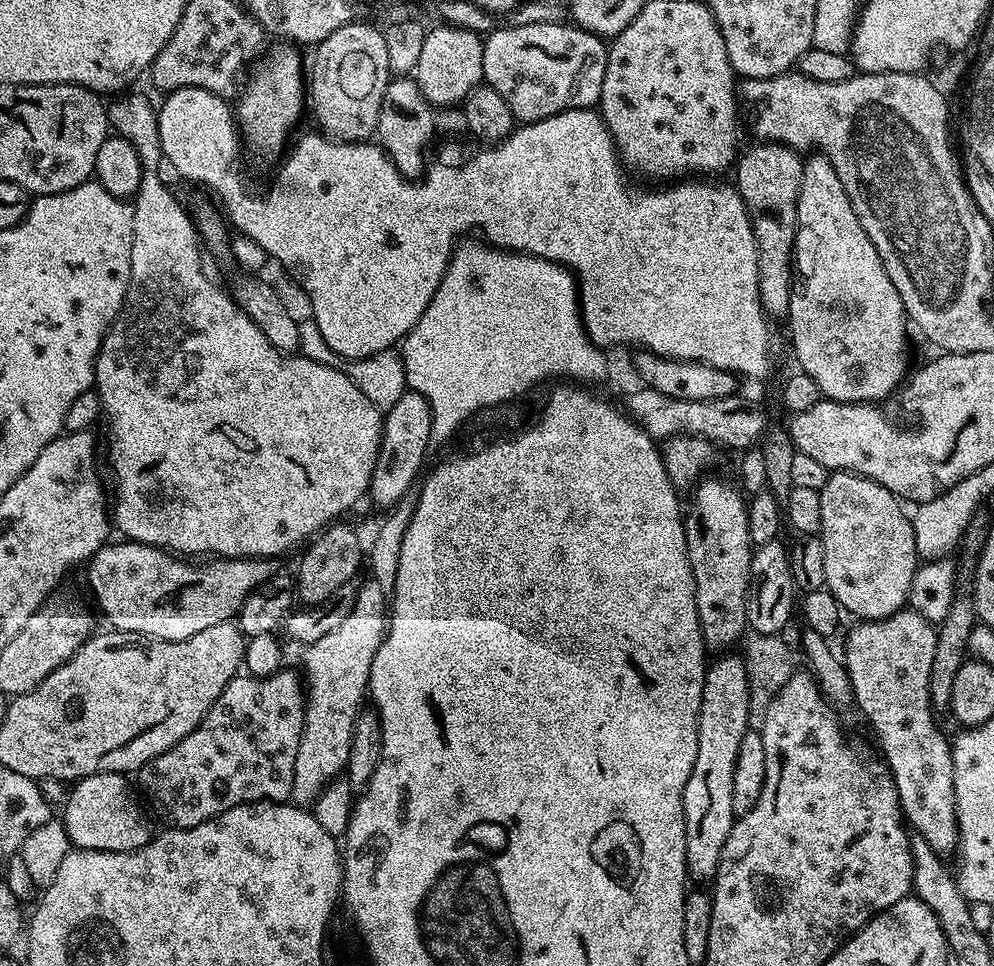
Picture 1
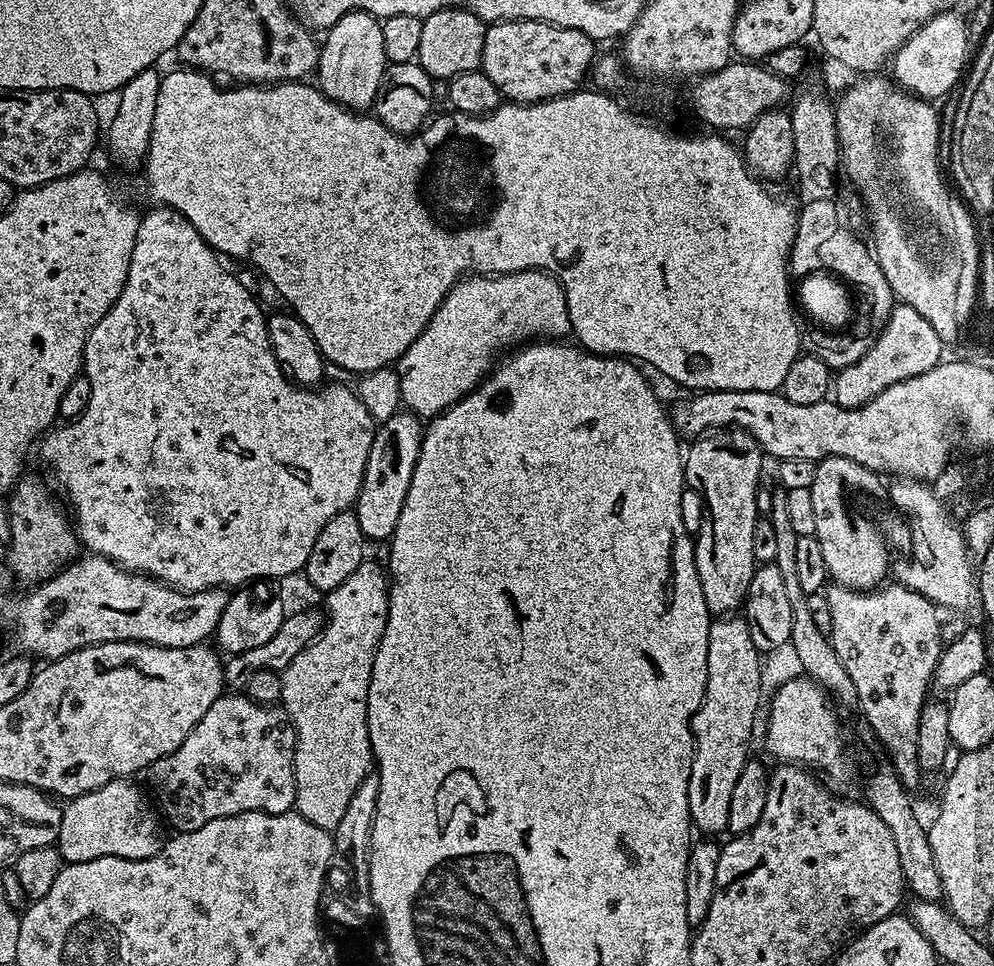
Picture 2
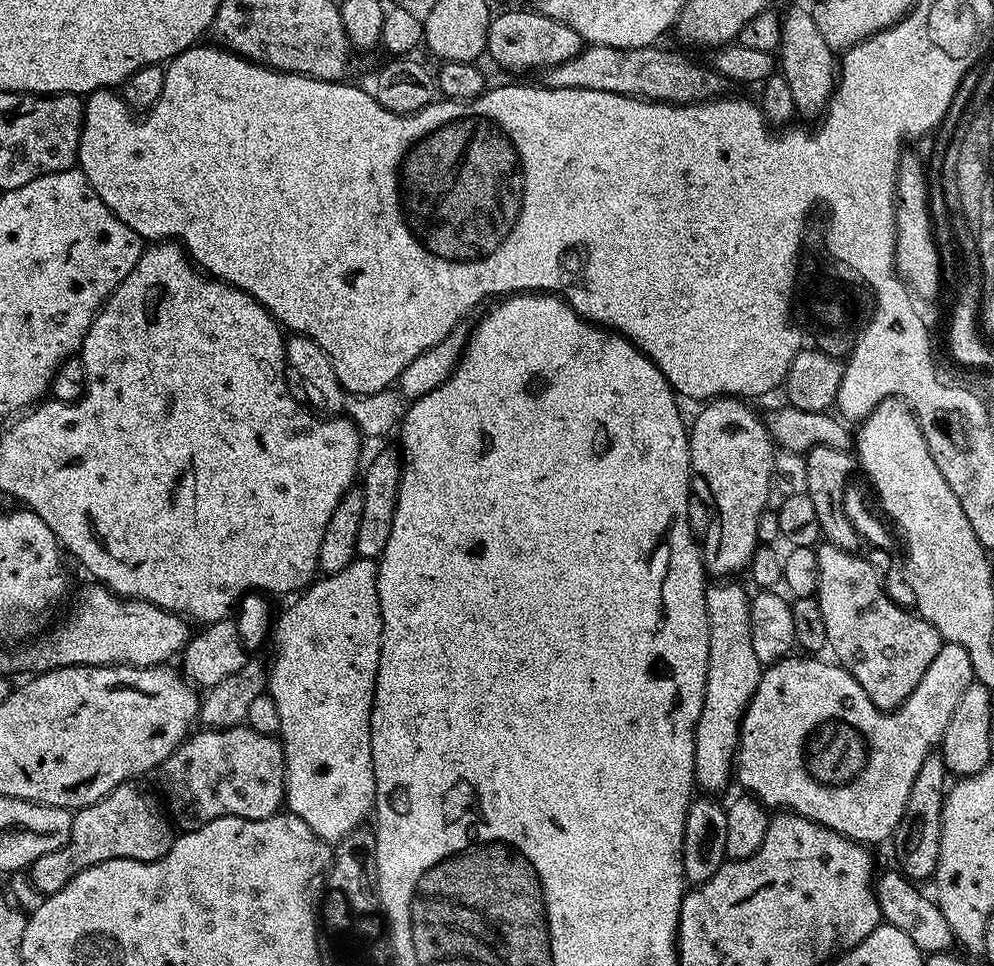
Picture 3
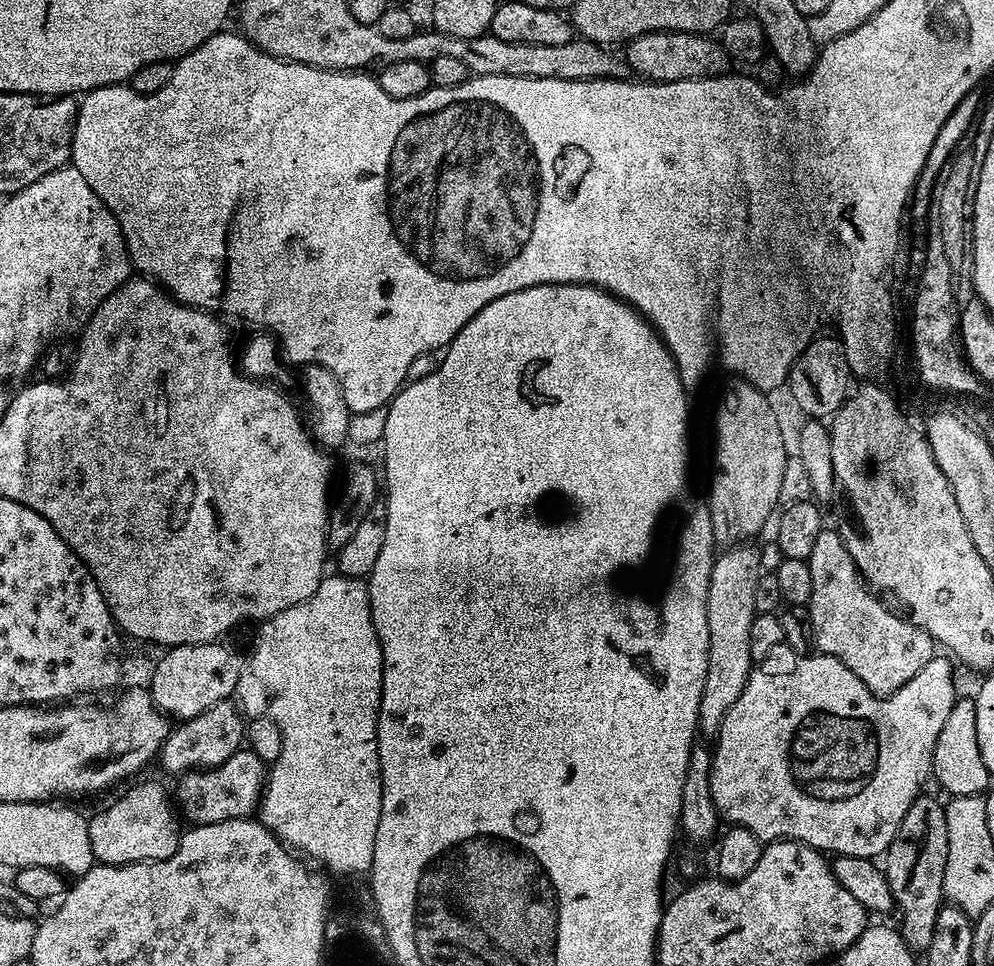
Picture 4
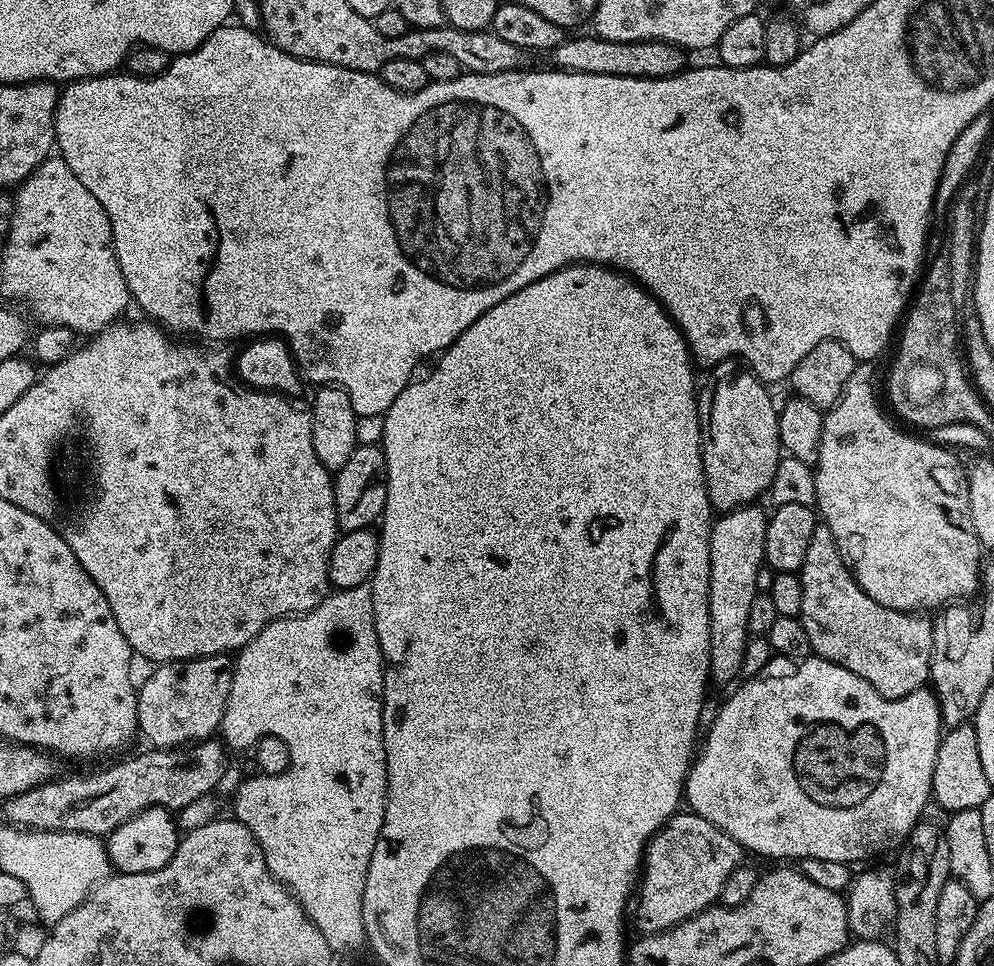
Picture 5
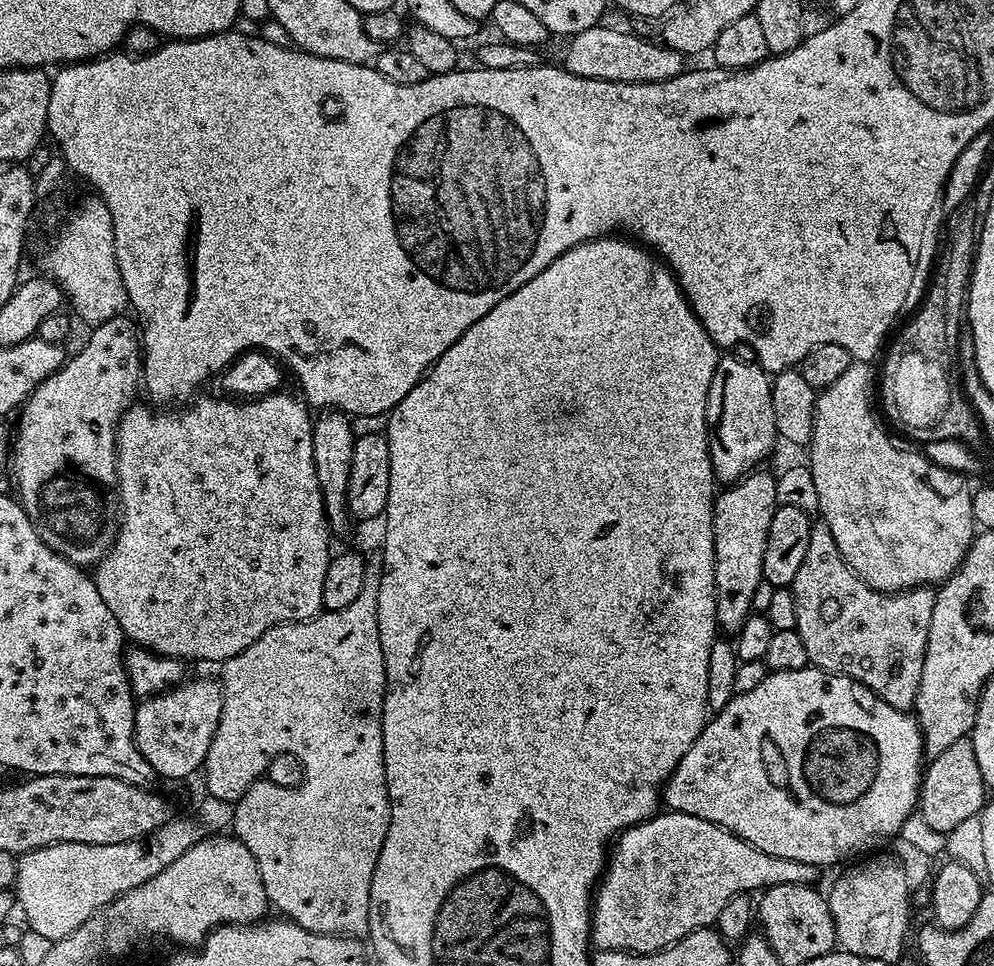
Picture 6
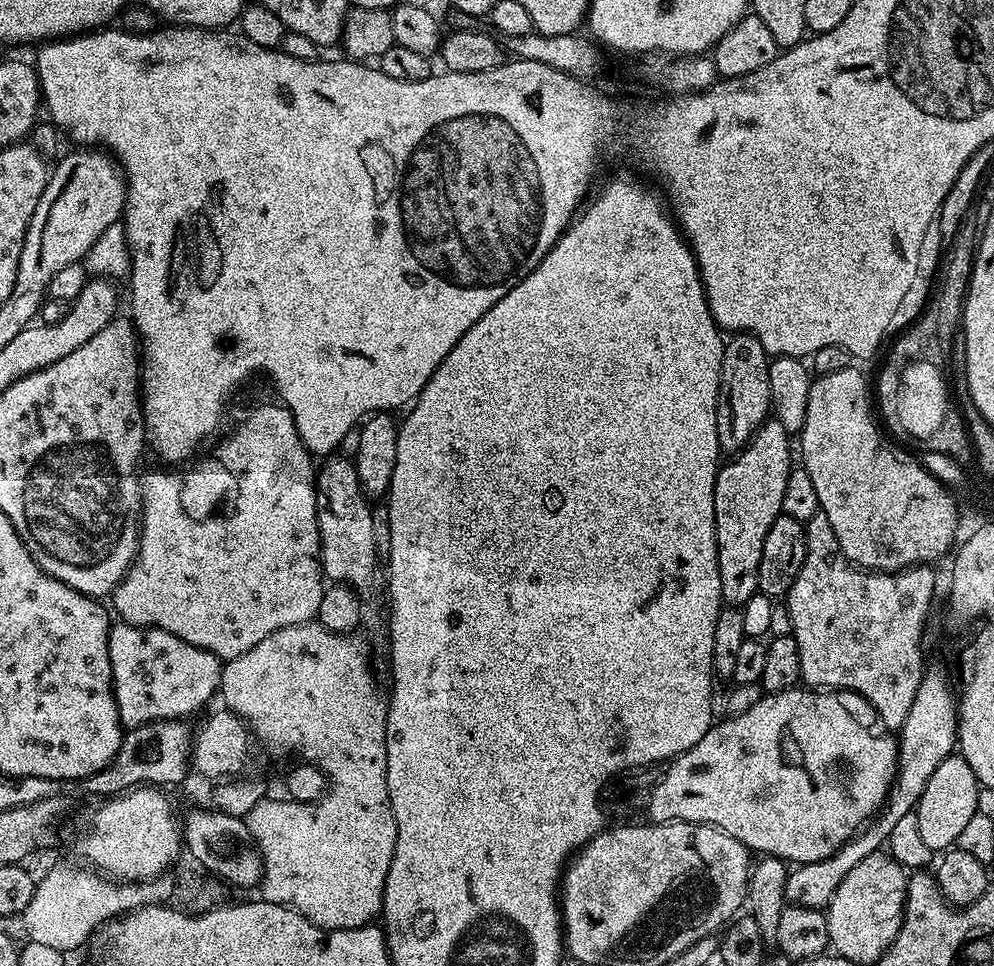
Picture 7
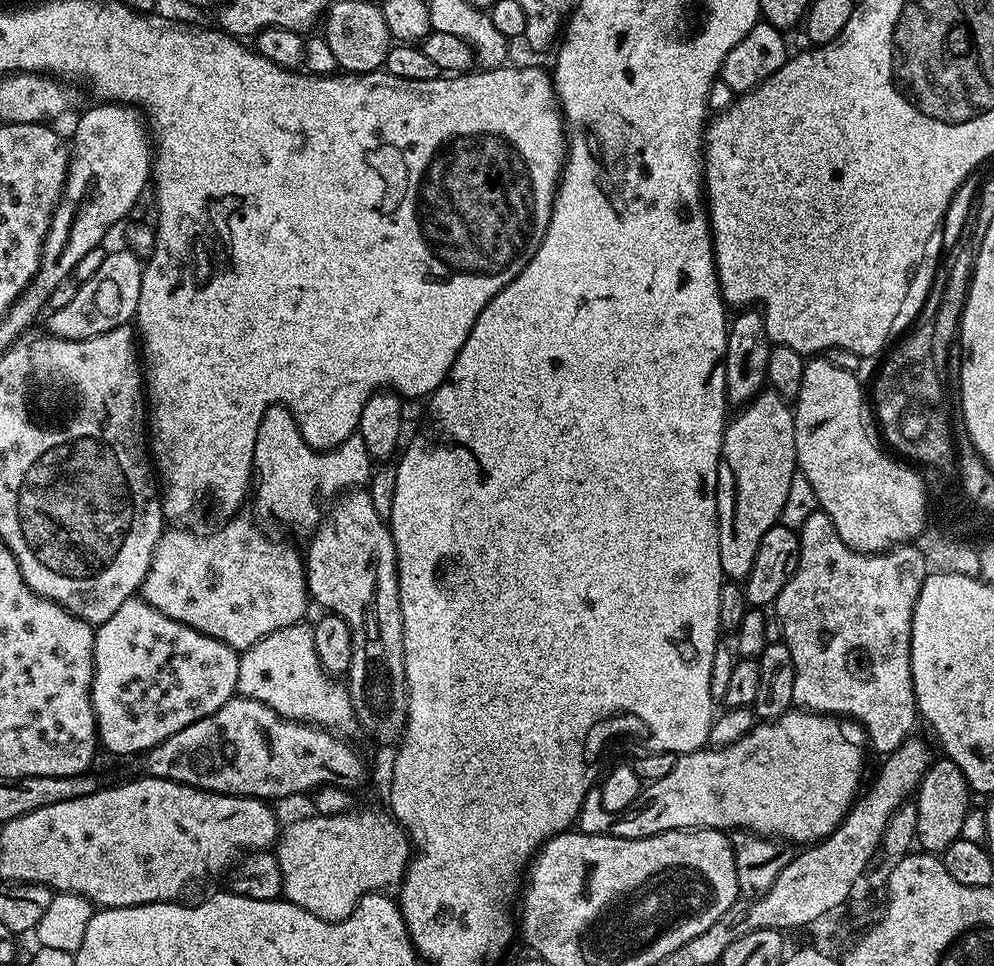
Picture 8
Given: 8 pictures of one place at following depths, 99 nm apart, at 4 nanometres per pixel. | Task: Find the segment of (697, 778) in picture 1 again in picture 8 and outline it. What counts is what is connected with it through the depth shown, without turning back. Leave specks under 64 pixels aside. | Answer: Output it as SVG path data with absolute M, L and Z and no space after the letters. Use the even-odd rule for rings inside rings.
M771 390L761 391L759 396L749 400L740 412L729 419L724 430L724 441L718 462L718 534L720 535L720 561L725 577L729 581L743 582L748 579L754 566L754 554L766 530L770 530L780 519L782 506L786 506L786 493L790 491L790 478L798 470L796 462L796 439L794 426L796 418L789 401Z

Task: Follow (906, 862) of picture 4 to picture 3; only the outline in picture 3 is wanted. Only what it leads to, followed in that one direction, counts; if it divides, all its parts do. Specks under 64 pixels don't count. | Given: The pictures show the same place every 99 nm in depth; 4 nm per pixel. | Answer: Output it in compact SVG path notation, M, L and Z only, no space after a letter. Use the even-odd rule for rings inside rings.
M933 752L923 760L918 777L911 787L910 796L907 798L907 810L901 820L896 840L899 842L900 850L899 867L909 879L929 879L936 871L941 842L941 808L948 788L946 778L948 779L948 771L944 759L939 753Z

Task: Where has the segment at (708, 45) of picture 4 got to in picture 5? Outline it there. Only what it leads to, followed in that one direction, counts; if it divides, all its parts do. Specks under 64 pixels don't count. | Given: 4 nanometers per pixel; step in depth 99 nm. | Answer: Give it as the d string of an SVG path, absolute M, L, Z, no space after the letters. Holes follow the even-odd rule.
M589 34L586 38L565 39L563 43L552 49L548 58L552 60L553 67L563 71L660 79L676 75L681 71L685 67L684 56L683 49L663 40L620 43Z

